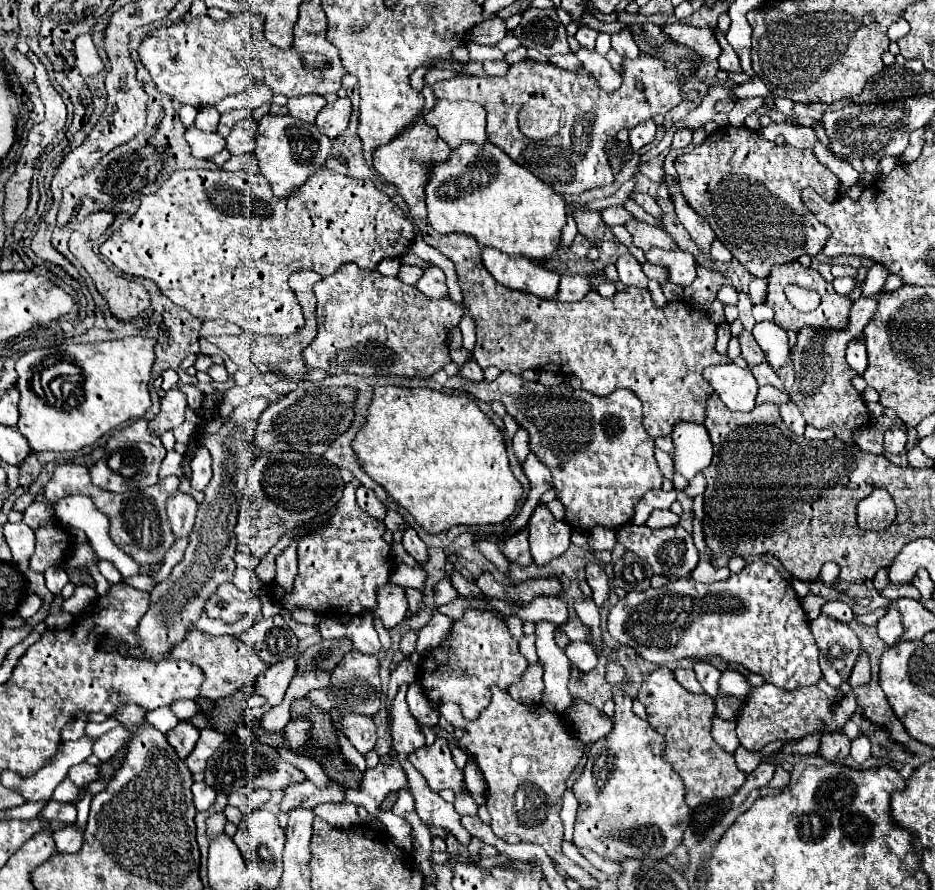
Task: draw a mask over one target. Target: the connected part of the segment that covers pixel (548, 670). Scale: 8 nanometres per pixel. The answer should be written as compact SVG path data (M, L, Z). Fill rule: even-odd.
M537 621L535 623L535 647L539 661L543 663L545 669L545 691L541 697L541 705L555 711L563 713L567 703L571 701L567 683L569 683L569 659L567 655L557 647L555 643L555 623L551 621Z

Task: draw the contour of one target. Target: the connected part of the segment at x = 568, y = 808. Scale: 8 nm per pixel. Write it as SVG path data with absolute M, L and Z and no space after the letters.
M569 789L569 791L565 791L565 795L563 795L563 807L561 807L561 821L563 821L563 827L565 827L563 839L565 839L565 841L571 841L571 839L573 839L575 811L577 811L577 803L575 803L573 791Z

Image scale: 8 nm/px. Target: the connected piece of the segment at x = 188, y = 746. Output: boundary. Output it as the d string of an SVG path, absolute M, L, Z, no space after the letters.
M181 721L175 729L171 729L167 733L167 741L177 751L177 757L179 759L185 759L193 751L197 739L199 739L199 729L195 729L187 721Z

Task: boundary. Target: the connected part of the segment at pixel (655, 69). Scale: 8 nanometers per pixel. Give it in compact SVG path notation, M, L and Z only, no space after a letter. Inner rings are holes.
M639 55L639 59L625 59L625 73L621 87L613 93L604 91L594 77L585 69L579 73L571 73L555 67L553 63L537 63L531 59L523 59L507 69L501 77L489 75L465 75L453 77L447 81L435 83L431 89L435 99L453 99L453 101L477 101L489 113L489 141L503 149L515 163L529 169L541 181L551 185L559 195L577 195L595 187L605 187L613 183L613 173L607 161L605 143L609 137L615 137L621 129L633 129L637 123L651 119L653 115L665 115L675 105L681 103L681 85L677 77L695 73L697 65L691 61L683 61L677 69L667 69L659 59L651 59L649 55ZM635 81L645 81L645 91L635 89Z

